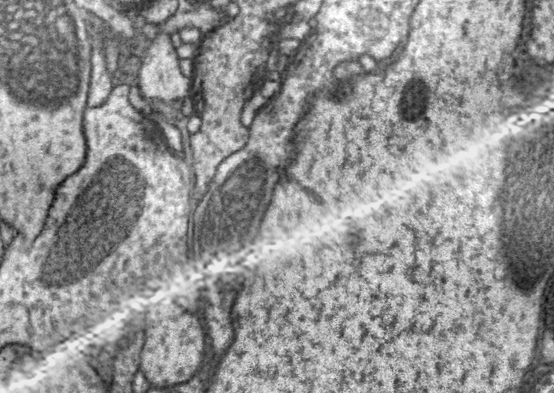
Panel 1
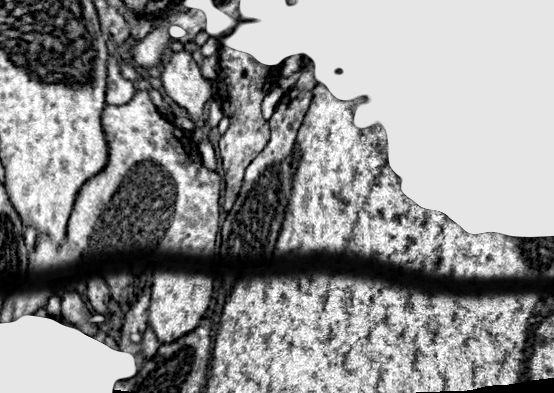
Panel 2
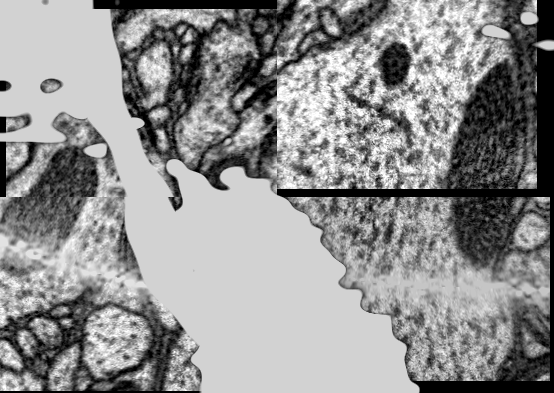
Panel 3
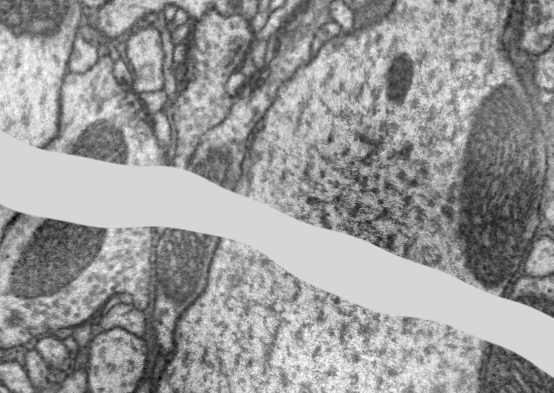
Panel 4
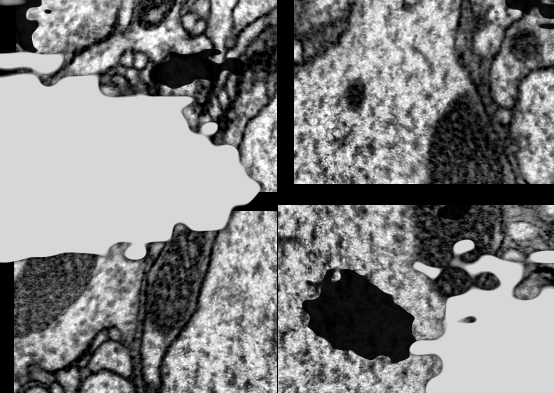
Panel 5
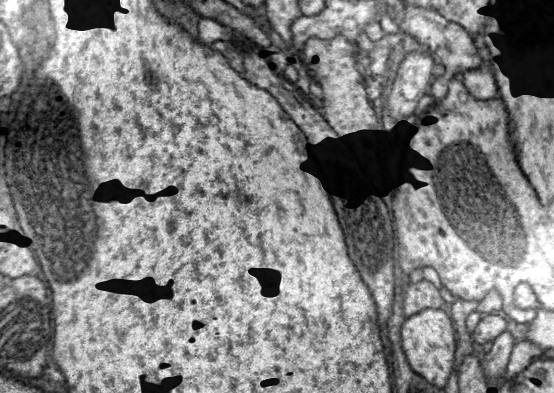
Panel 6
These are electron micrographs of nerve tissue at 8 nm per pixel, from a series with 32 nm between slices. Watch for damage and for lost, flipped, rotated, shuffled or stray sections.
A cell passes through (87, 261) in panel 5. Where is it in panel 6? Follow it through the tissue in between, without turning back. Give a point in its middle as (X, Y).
(468, 213)

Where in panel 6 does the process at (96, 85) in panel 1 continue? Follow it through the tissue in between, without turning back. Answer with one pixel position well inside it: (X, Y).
(479, 82)

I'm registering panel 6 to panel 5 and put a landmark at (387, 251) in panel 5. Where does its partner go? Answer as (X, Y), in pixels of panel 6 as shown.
(130, 222)

